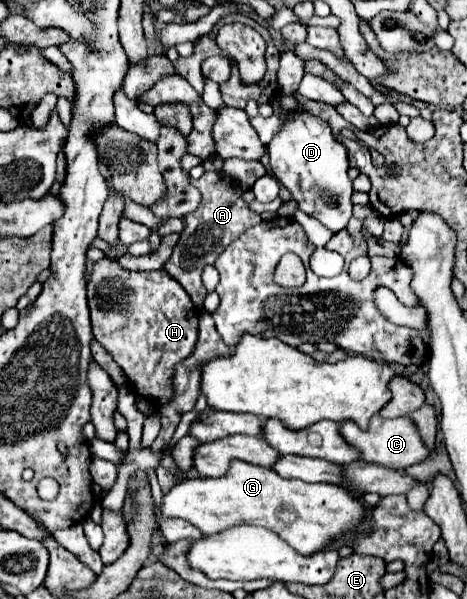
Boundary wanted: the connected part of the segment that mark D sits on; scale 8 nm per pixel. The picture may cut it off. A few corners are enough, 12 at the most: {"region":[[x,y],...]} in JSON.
{"region":[[284,111],[272,173],[332,233],[352,217],[344,145]]}

